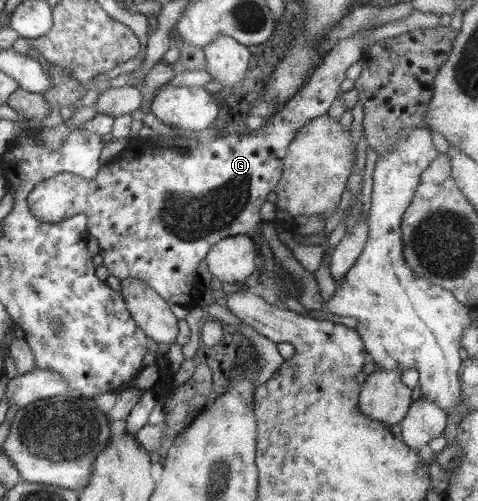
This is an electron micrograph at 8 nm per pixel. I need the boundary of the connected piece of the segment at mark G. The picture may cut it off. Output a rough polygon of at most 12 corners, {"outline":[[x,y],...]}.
{"outline":[[358,30],[257,131],[136,148],[28,195],[83,214],[110,275],[194,306],[198,265],[258,229],[297,130],[362,57]]}

